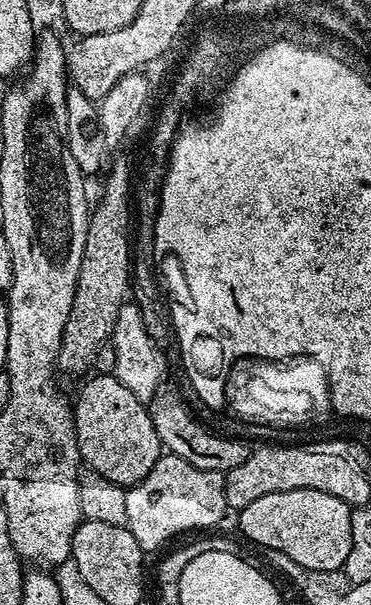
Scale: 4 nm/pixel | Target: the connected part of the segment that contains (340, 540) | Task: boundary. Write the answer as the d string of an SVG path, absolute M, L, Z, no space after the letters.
M290 489L282 493L266 493L266 497L258 497L258 501L250 501L250 505L239 508L240 531L252 543L260 547L268 547L269 552L286 553L298 565L306 569L341 570L351 549L351 517L353 508L330 493L322 493L318 489Z

